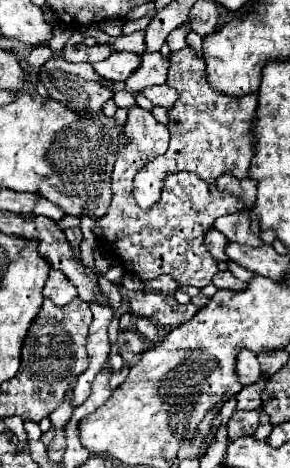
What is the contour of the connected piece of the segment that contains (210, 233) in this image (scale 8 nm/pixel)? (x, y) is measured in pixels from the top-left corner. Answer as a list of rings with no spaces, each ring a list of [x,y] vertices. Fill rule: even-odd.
[[[215,227],[207,229],[207,237],[205,237],[205,245],[207,245],[207,251],[217,259],[217,261],[227,261],[227,255],[223,251],[227,243],[227,237],[223,237],[223,233],[219,233]]]

